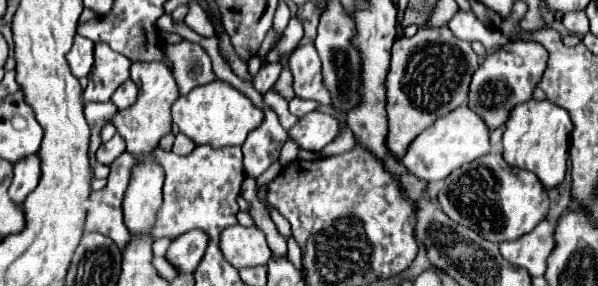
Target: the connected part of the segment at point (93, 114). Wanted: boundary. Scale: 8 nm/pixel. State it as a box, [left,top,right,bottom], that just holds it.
[83,101,117,173]

